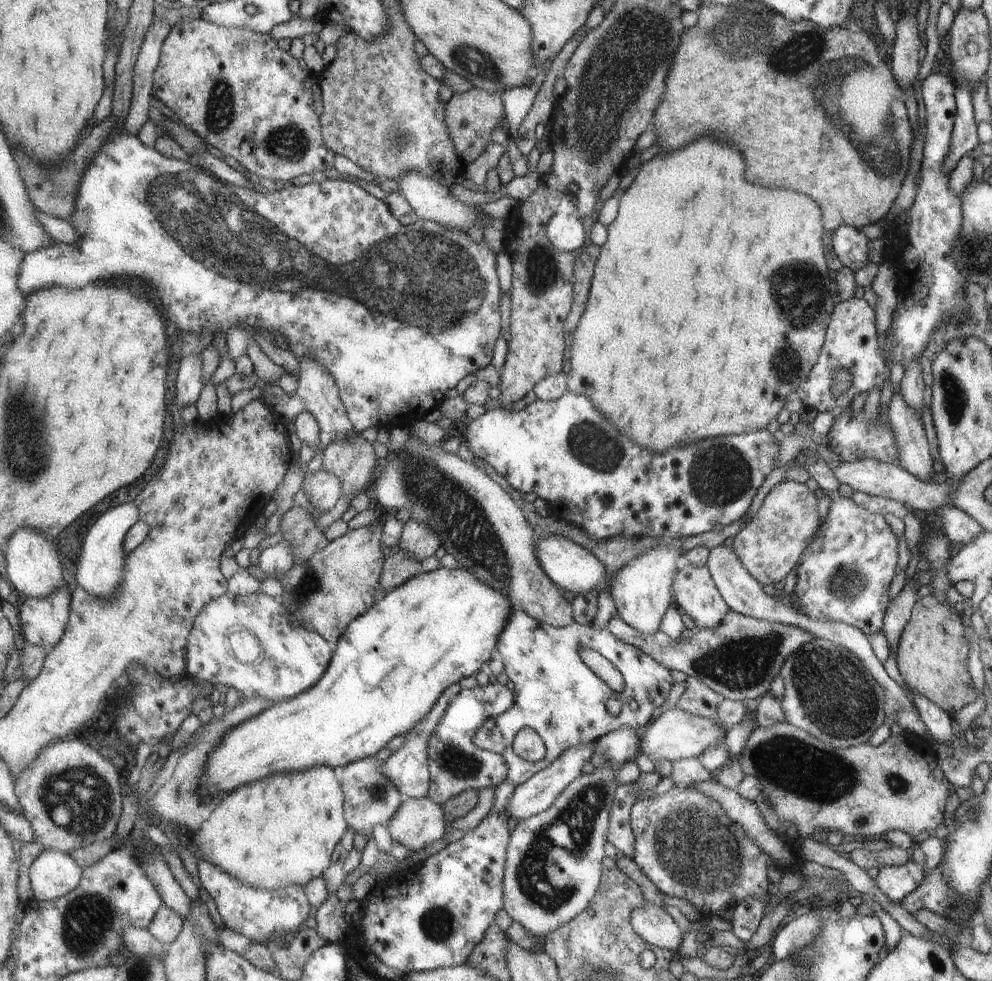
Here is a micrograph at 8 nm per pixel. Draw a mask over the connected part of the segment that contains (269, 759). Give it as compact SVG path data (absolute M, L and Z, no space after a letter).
M437 568L425 574L421 572L389 592L385 600L371 608L371 612L357 618L351 628L347 628L347 634L335 648L331 668L315 688L295 696L295 700L277 702L257 718L239 724L227 734L217 746L207 774L201 778L201 794L227 792L229 788L237 790L241 784L273 772L305 770L315 764L345 768L345 764L351 764L353 760L377 754L387 748L391 738L403 736L419 724L451 684L487 670L493 652L499 650L503 632L507 632L507 626L511 624L513 612L517 612L513 598L491 588L487 580L481 580L469 568Z

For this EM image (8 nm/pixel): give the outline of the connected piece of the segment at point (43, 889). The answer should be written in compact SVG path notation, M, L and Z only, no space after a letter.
M47 848L37 856L29 874L35 892L33 900L53 902L79 888L85 872L71 854L57 848Z

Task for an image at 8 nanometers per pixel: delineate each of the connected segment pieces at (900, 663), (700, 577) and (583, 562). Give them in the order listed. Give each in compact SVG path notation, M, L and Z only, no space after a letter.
M933 596L919 598L909 610L909 620L903 626L895 648L897 670L911 694L923 696L949 718L963 712L963 708L975 700L975 690L967 674L969 646L963 638L959 616L953 614L947 604L939 604Z
M687 564L681 570L677 570L673 596L679 610L693 618L695 628L715 626L729 610L711 580L707 564Z
M557 534L537 536L535 538L535 556L539 558L539 564L543 566L543 572L551 578L551 582L575 592L575 596L589 592L593 588L597 592L603 588L605 570L603 570L603 564L599 562L599 558L595 558L595 554L591 554L583 546L571 542L571 538L567 538L567 536L557 536Z

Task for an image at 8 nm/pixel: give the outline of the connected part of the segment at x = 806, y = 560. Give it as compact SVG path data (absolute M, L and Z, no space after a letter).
M811 446L801 448L795 462L805 468L807 474L815 478L817 486L821 486L823 494L829 494L831 498L823 528L799 560L795 584L799 612L813 620L845 622L847 626L857 628L863 636L883 630L887 586L897 562L897 538L881 516L869 514L855 506L855 502L839 496L839 482L831 476L831 466L819 458L817 450L811 450Z

